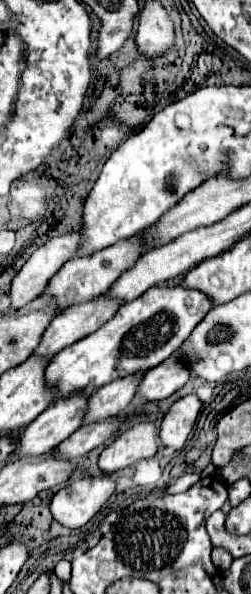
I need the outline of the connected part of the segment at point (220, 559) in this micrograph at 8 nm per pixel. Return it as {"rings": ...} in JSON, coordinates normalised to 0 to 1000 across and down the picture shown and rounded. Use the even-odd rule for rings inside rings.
{"rings":[[[849,921],[841,941],[873,955],[873,961],[904,961],[904,955],[920,955],[920,944],[928,944],[928,938],[912,938],[904,928],[880,928],[880,921]]]}

